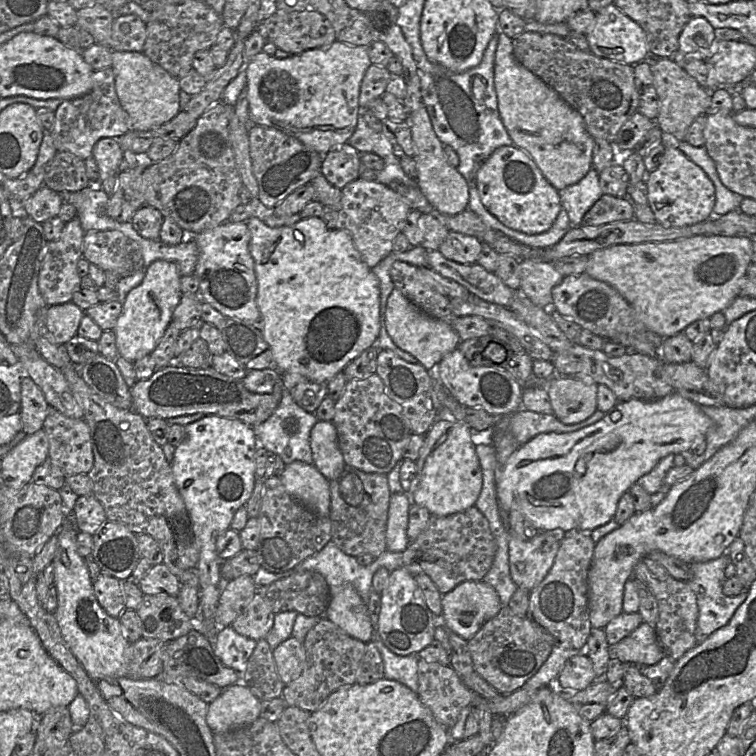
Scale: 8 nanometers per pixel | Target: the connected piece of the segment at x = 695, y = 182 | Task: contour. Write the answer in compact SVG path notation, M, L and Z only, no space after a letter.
M667 142L659 166L645 177L648 205L665 228L690 226L714 218L715 186L706 172L672 142Z

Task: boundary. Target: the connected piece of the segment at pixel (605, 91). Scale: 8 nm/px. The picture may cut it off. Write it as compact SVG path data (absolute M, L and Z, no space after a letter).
M524 31L512 39L512 45L516 59L582 115L593 138L613 143L622 125L638 112L633 65L580 50L568 38L551 33Z

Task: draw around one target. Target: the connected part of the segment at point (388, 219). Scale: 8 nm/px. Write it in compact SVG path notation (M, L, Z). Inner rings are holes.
M358 178L342 188L341 194L335 228L350 234L363 261L372 269L393 251L394 239L402 232L411 208L402 196L375 180Z

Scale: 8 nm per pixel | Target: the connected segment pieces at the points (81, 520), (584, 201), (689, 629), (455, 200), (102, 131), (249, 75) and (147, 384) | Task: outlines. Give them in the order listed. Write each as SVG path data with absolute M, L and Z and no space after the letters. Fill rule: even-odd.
M92 493L77 498L73 518L78 531L91 535L108 521L103 505Z
M594 167L576 184L567 186L559 190L562 208L567 211L569 219L573 226L581 226L585 213L602 196L603 192L599 185L599 173Z
M640 560L634 567L633 577L642 581L655 596L658 603L658 620L654 626L659 643L665 654L674 661L697 645L695 630L698 618L698 606L695 593L686 581L669 577L665 581L656 579L645 563Z
M425 105L410 113L408 121L414 142L414 160L417 166L417 186L430 204L439 212L459 214L468 209L469 187L456 167L451 166L444 153L444 145L437 137Z
M107 68L92 73L90 92L63 100L55 110L51 135L58 152L68 151L85 160L92 157L93 147L100 139L118 139L129 131L131 130L128 127L128 115L122 108L116 93L114 72L112 68Z
M338 40L328 47L308 49L283 59L261 51L245 67L249 119L252 124L280 130L325 155L347 143L354 133L362 112L360 85L371 64L366 46Z
M167 366L155 371L150 378L137 381L130 392L133 410L145 419L169 419L203 413L238 419L253 427L266 421L279 404L272 393L249 392L240 380L223 375L211 366L205 369Z

